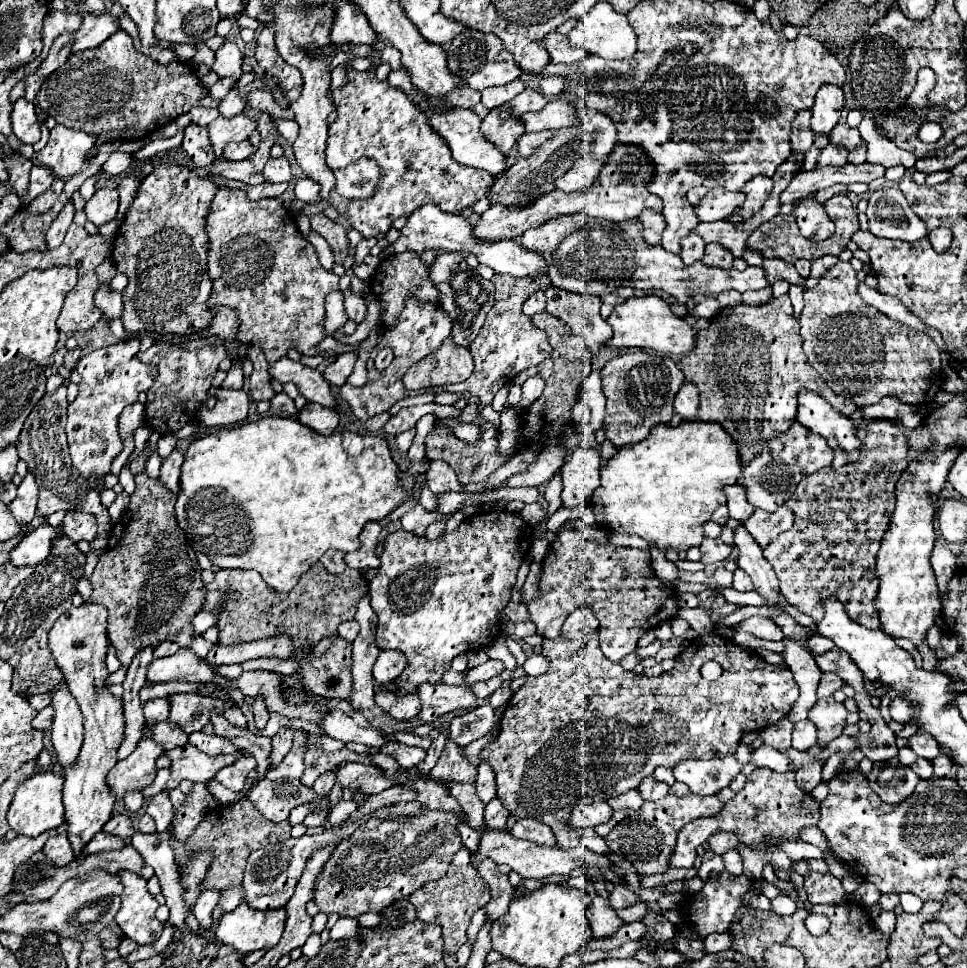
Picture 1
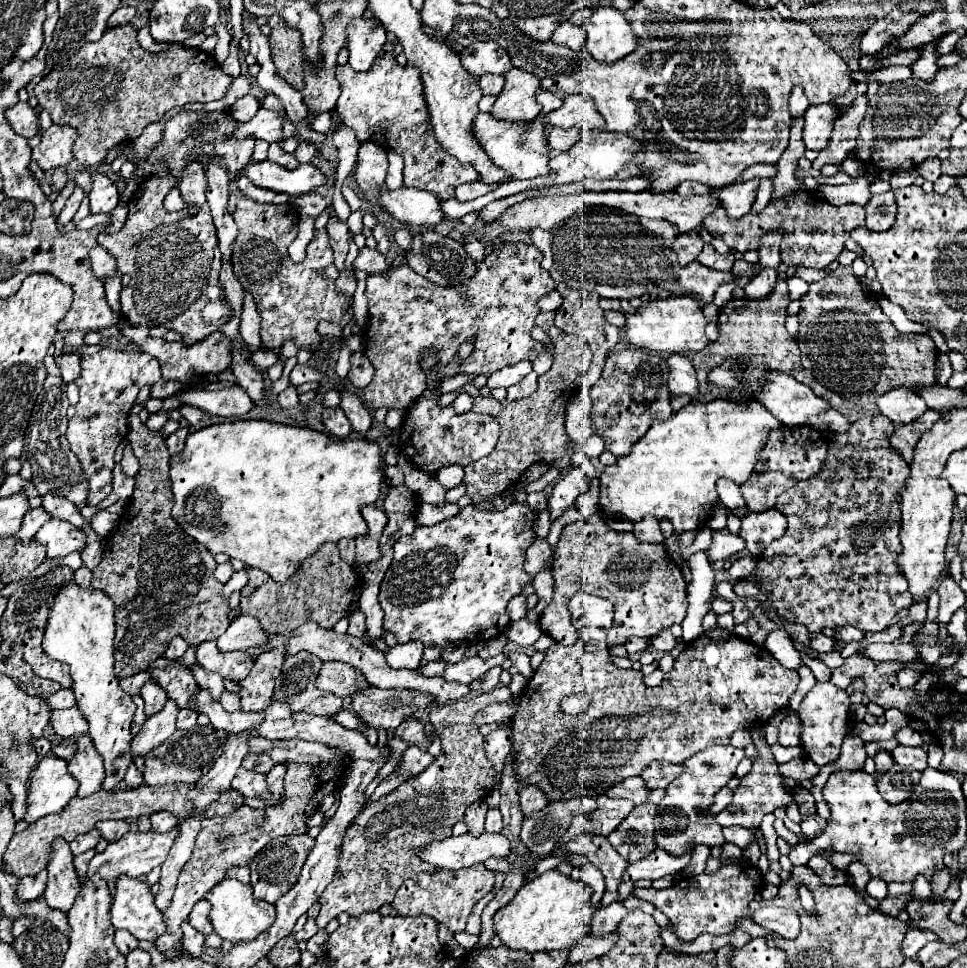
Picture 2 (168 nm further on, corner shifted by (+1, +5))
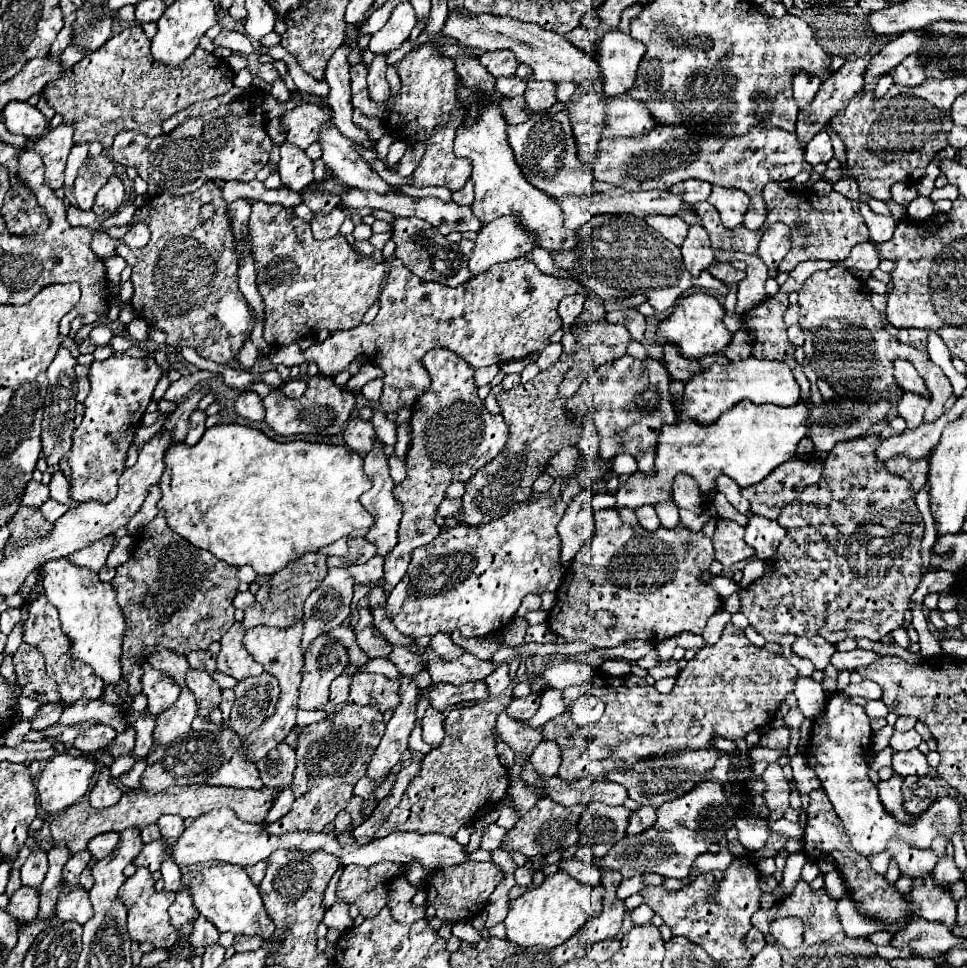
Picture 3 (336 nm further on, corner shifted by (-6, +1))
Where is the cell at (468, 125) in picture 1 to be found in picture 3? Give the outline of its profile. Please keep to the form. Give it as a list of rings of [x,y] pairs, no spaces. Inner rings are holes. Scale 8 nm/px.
[[[567,111],[559,113],[543,113],[535,115],[525,123],[511,125],[507,129],[509,143],[515,151],[515,159],[531,185],[541,189],[543,193],[551,195],[553,199],[575,195],[575,197],[591,197],[599,191],[593,187],[593,173],[577,155],[577,141],[573,137],[571,121]]]

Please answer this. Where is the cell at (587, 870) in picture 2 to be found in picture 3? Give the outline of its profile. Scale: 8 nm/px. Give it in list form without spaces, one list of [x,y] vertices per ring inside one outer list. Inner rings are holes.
[[[569,857],[569,859],[561,859],[559,867],[585,885],[601,885],[601,873],[591,861],[585,863],[585,861],[579,861],[575,857]]]

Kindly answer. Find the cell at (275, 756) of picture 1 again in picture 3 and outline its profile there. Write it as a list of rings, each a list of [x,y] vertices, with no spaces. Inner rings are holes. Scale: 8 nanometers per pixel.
[[[329,635],[313,639],[305,651],[305,667],[301,681],[299,707],[321,709],[329,701],[329,685],[343,673],[347,665],[347,649]]]

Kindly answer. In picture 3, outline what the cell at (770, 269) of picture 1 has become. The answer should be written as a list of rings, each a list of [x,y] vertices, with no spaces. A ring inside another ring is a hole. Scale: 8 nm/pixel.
[[[775,223],[763,233],[757,247],[757,255],[769,269],[777,269],[777,265],[781,263],[781,259],[787,255],[789,249],[791,249],[791,229],[783,223]]]

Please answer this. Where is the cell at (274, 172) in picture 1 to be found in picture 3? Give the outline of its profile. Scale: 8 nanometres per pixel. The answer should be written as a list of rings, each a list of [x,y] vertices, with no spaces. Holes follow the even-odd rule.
[[[291,143],[281,145],[281,161],[279,161],[279,175],[281,183],[287,185],[291,191],[301,193],[313,179],[313,161],[305,155],[301,147]]]

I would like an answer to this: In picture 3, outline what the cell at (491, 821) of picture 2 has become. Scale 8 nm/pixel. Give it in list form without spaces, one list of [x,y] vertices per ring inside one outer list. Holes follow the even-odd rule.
[[[489,825],[489,827],[485,829],[485,833],[483,833],[481,849],[483,849],[483,851],[495,851],[495,849],[499,849],[501,839],[503,839],[505,833],[507,833],[507,829],[503,829],[503,827],[499,827],[499,825]]]

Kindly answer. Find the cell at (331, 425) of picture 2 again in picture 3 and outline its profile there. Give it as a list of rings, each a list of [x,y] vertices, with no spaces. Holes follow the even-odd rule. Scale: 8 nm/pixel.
[[[351,419],[347,423],[347,429],[343,431],[345,443],[357,451],[357,453],[369,453],[375,445],[375,429],[371,421],[361,421],[361,419]]]

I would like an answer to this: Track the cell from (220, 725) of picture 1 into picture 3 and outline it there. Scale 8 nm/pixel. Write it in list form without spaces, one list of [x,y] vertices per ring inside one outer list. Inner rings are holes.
[[[193,651],[187,655],[187,659],[193,669],[205,669],[207,673],[215,673],[215,669],[217,669],[215,655],[211,655],[209,651]]]

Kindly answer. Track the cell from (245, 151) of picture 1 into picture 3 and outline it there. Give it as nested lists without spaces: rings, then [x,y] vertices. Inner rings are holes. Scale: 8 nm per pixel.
[[[249,91],[249,97],[241,97],[235,99],[233,103],[221,105],[217,111],[201,115],[201,117],[191,117],[187,121],[183,121],[175,131],[171,133],[161,133],[159,137],[145,137],[141,133],[135,131],[119,131],[115,137],[115,143],[111,147],[111,157],[129,167],[137,167],[139,177],[143,181],[147,181],[149,185],[149,195],[161,195],[161,193],[171,193],[171,195],[187,195],[193,193],[195,189],[199,189],[203,183],[207,181],[253,181],[255,173],[265,167],[269,153],[273,149],[273,141],[265,131],[265,113],[261,109],[263,105],[263,91]]]

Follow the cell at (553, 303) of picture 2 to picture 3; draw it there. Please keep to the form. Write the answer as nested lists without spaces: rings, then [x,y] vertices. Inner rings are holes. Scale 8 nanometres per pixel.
[[[577,293],[577,295],[571,295],[571,297],[567,297],[567,299],[563,299],[559,303],[557,311],[559,311],[561,319],[563,319],[563,327],[571,327],[575,323],[575,319],[583,311],[583,301],[585,301],[585,297],[581,293]]]

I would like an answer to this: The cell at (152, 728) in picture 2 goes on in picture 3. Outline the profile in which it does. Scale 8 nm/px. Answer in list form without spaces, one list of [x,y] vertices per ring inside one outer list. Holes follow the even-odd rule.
[[[187,687],[181,691],[179,699],[175,705],[167,711],[163,711],[157,717],[157,727],[155,727],[155,743],[171,743],[179,735],[187,733],[191,729],[193,719],[197,717],[197,703],[195,695],[187,691]]]

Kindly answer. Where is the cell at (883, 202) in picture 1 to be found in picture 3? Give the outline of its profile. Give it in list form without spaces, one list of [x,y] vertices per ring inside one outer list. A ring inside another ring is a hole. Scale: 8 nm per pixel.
[[[867,203],[861,205],[861,215],[865,217],[865,223],[869,227],[869,239],[875,243],[883,243],[889,241],[893,231],[895,231],[895,219],[891,215],[879,215],[873,213]]]

